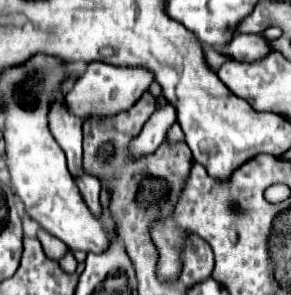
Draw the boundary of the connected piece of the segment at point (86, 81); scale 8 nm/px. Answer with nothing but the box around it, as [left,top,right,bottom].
[65,61,153,119]

